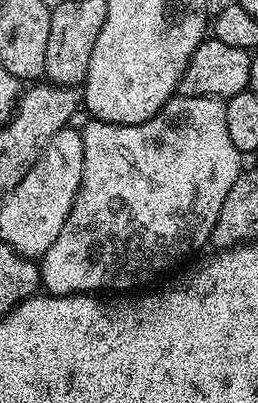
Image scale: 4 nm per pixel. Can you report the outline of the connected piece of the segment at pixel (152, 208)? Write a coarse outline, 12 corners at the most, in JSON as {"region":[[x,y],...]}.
{"region":[[223,98],[88,121],[39,260],[128,293],[208,243],[242,170]]}

